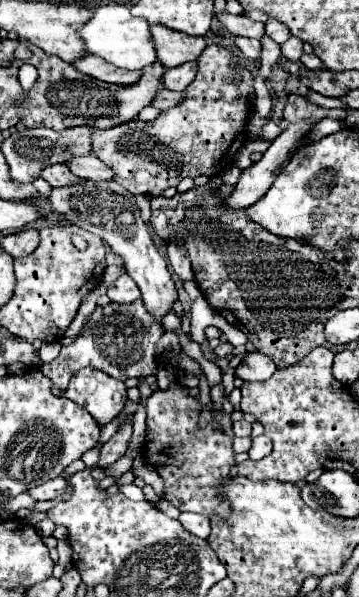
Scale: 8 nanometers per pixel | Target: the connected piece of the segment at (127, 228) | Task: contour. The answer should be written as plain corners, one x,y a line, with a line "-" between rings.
78,180
76,184
68,184
64,188
52,188
48,200
52,204
52,210
60,218
100,236
112,248
112,252
116,252
124,260
124,268
128,276
138,284
142,292
142,300
152,314
164,316
172,308
174,300
178,298
174,280
168,272
166,260
160,256
160,252
156,250
150,238
148,224
140,218
136,198
128,194
128,190
124,190
114,180
108,182

